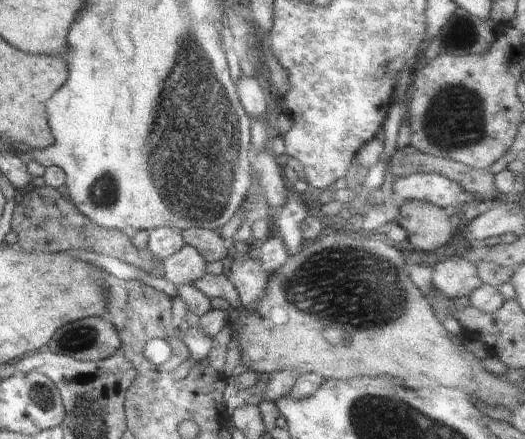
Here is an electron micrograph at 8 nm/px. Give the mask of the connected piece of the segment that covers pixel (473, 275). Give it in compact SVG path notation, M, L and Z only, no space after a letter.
M450 258L433 267L433 285L449 300L467 297L482 285L473 264L465 259Z

